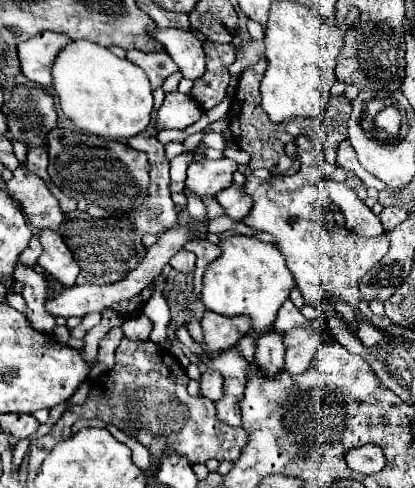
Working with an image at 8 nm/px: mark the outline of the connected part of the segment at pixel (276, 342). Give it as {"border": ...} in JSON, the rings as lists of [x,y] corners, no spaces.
{"border":[[[279,333],[259,335],[253,363],[261,373],[265,373],[269,377],[279,373],[283,369],[283,357],[285,357],[283,335],[279,335]]]}

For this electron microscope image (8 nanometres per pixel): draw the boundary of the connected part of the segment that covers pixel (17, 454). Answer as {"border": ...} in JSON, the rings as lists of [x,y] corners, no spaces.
{"border":[[[29,438],[22,439],[22,440],[20,440],[18,445],[14,449],[14,452],[13,452],[13,464],[15,466],[16,471],[19,470],[19,467],[20,467],[21,463],[22,463],[22,460],[23,460],[23,458],[24,458],[27,450],[28,450],[28,447],[29,447],[31,442],[32,442],[32,440],[29,439]]]}

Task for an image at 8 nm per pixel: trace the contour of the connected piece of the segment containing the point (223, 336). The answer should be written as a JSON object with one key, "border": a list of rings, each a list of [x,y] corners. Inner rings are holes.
{"border":[[[205,311],[205,315],[201,317],[199,323],[201,323],[201,331],[203,331],[203,341],[211,353],[235,347],[237,341],[241,337],[245,337],[251,329],[251,321],[245,315],[225,317],[225,315],[217,315],[213,311]]]}

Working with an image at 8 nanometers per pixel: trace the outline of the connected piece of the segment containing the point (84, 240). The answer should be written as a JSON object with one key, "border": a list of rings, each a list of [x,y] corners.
{"border":[[[153,121],[147,127],[147,131],[141,133],[141,137],[137,135],[137,137],[129,139],[129,145],[133,149],[145,151],[149,157],[151,183],[147,187],[145,203],[131,213],[105,217],[105,219],[95,219],[95,217],[87,215],[85,211],[73,211],[73,213],[65,215],[65,219],[59,227],[59,233],[65,241],[65,245],[71,249],[71,253],[77,259],[77,265],[81,269],[77,283],[109,285],[109,283],[121,281],[123,275],[133,271],[133,267],[137,267],[137,263],[145,257],[145,247],[141,243],[143,235],[145,233],[155,233],[155,235],[163,233],[177,223],[175,203],[173,203],[171,193],[169,193],[169,183],[171,183],[169,181],[169,161],[165,159],[163,145],[155,137],[149,137],[151,131],[153,131]]]}

